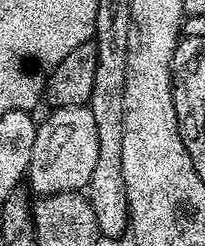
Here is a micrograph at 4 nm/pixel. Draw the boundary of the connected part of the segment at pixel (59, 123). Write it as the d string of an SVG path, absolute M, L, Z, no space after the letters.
M68 105L55 107L49 112L51 115L46 120L37 124L32 145L32 157L28 172L29 190L35 196L41 197L52 193L68 193L69 191L82 191L89 188L92 168L96 166L96 156L100 154L100 140L96 137L96 117L92 117L89 105Z

